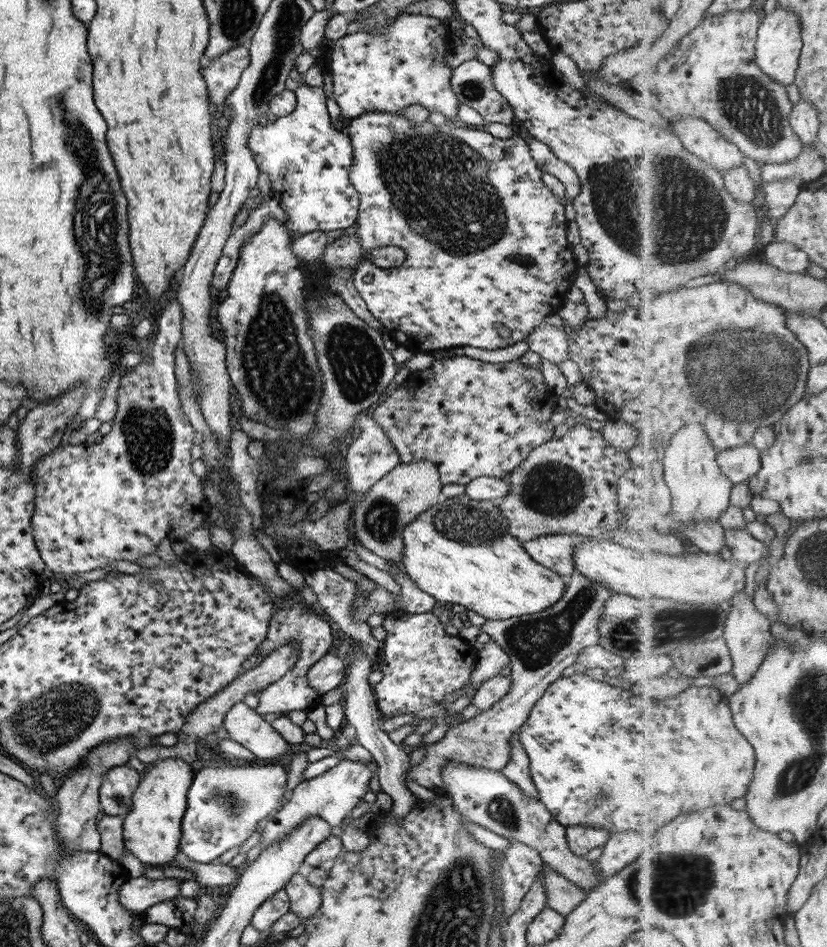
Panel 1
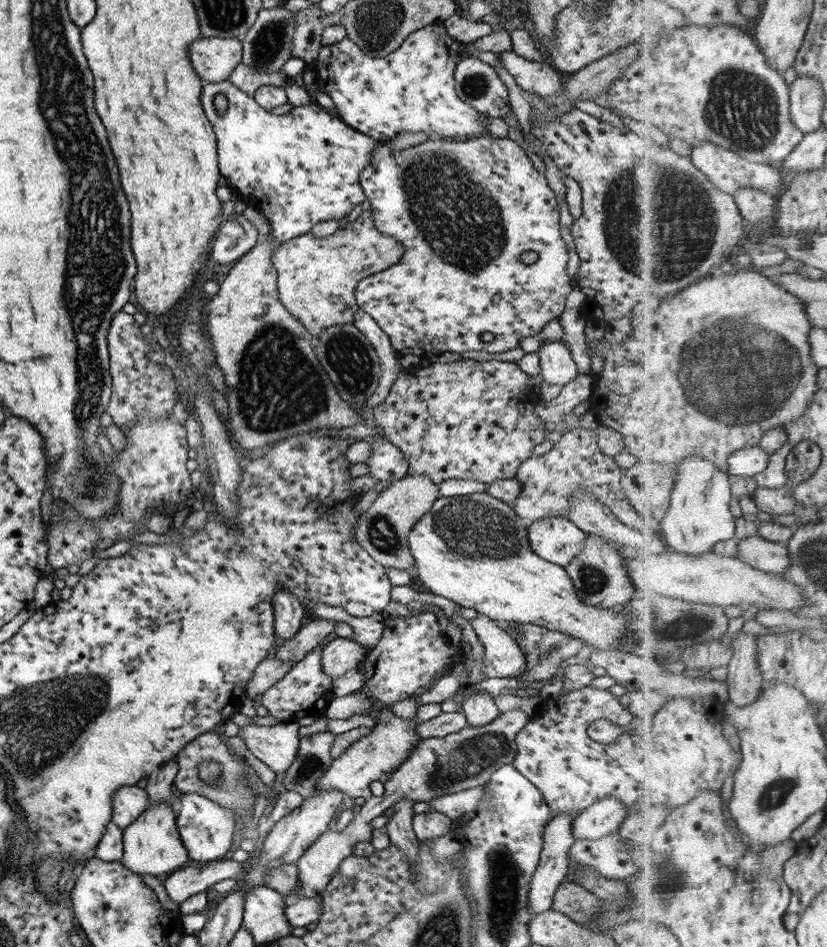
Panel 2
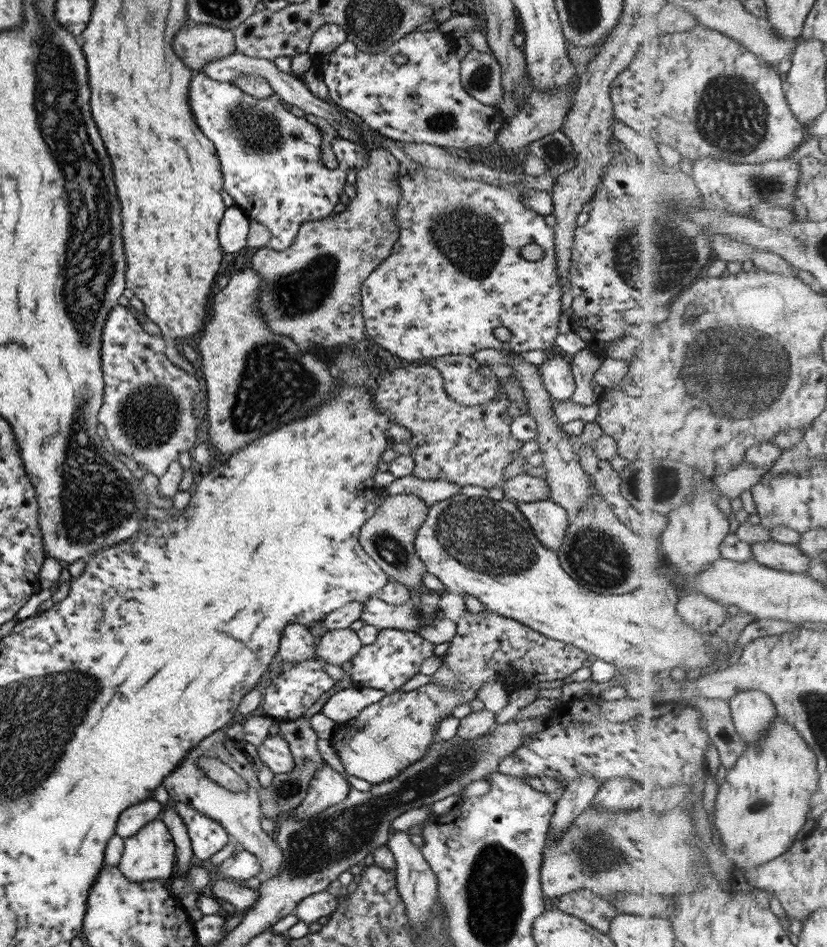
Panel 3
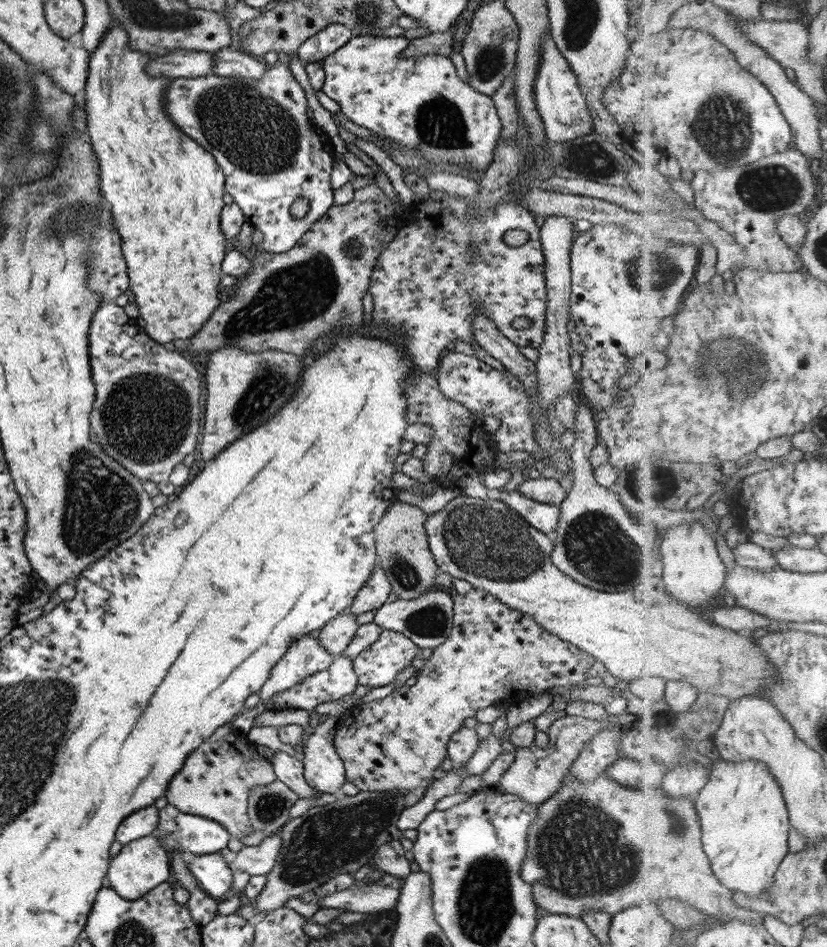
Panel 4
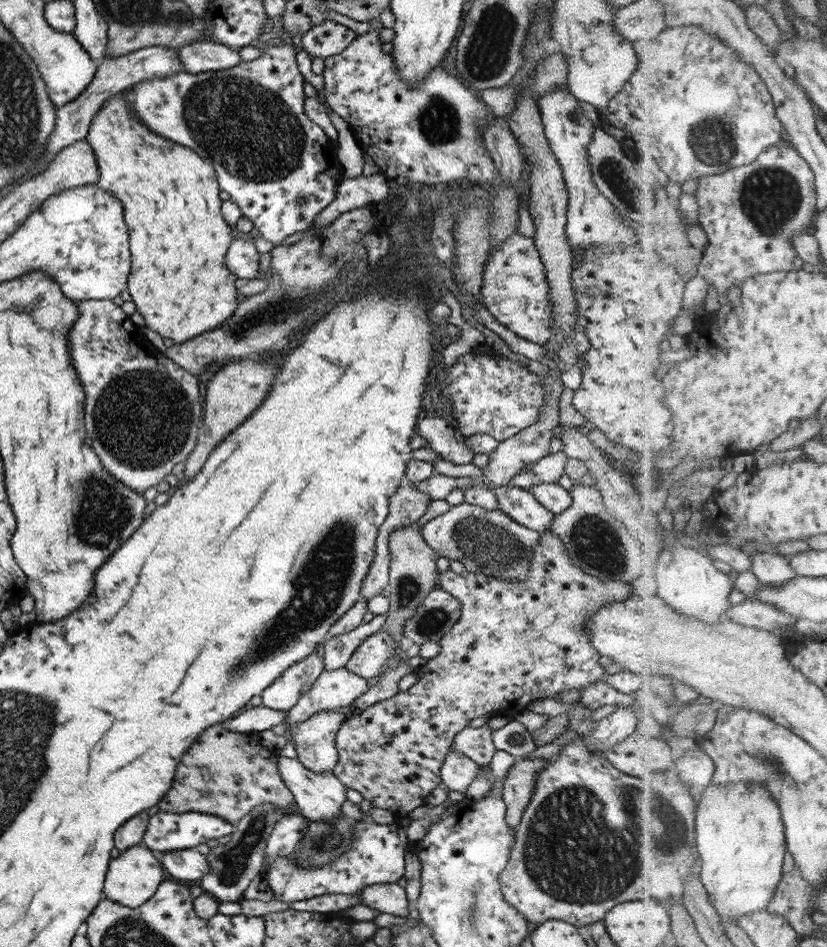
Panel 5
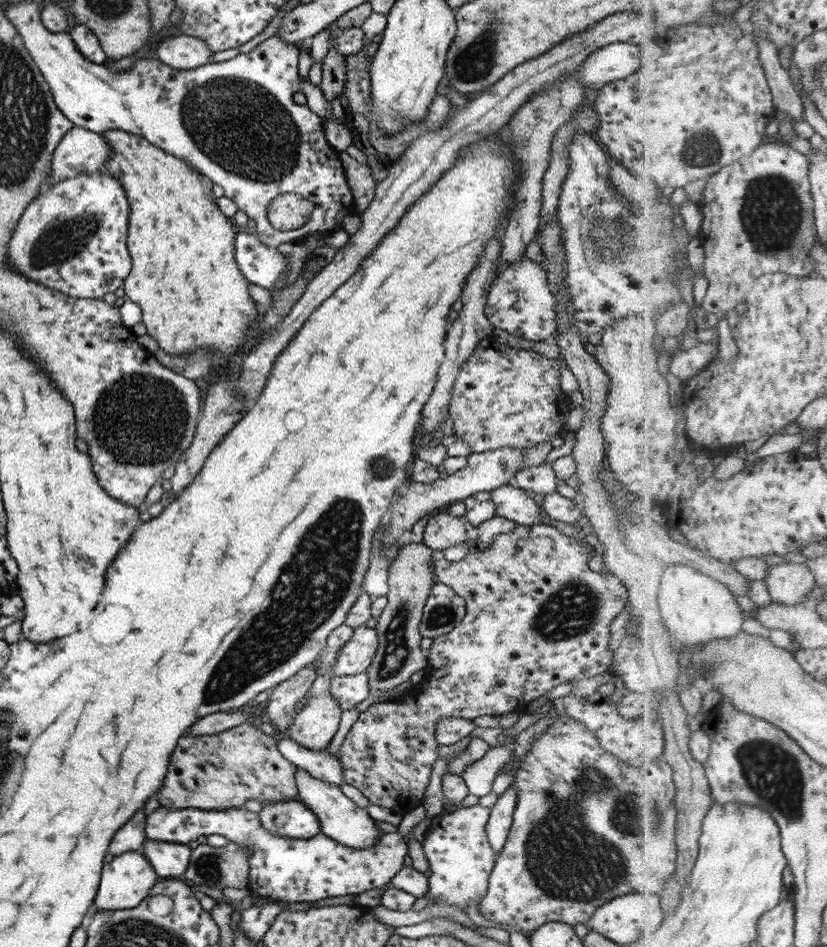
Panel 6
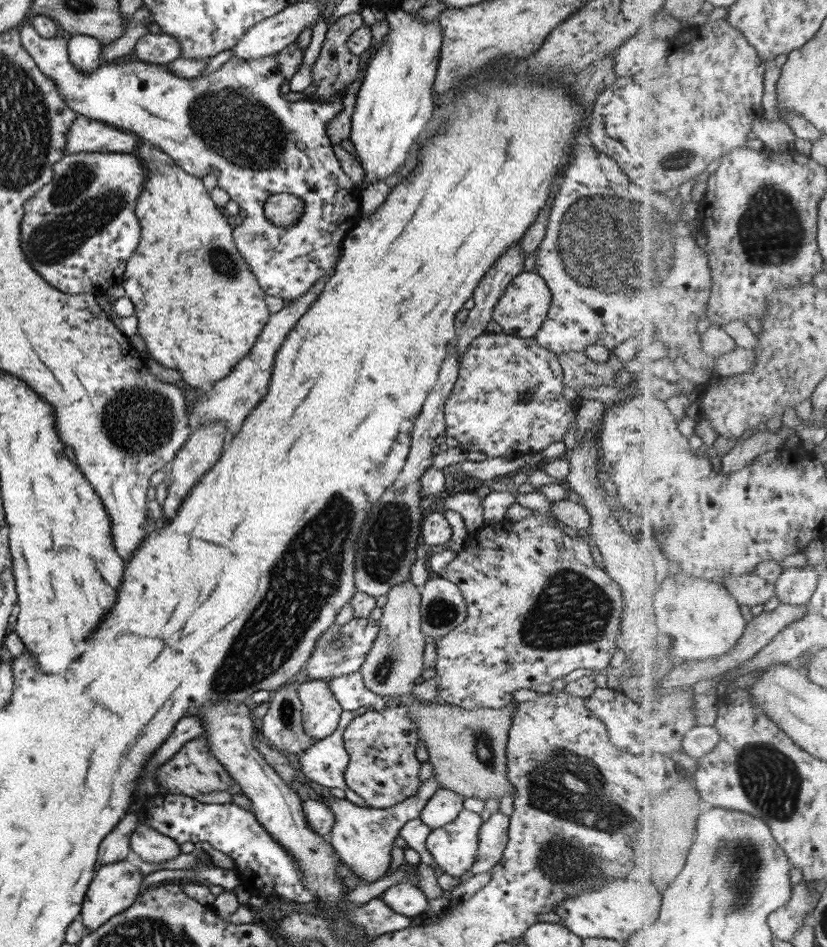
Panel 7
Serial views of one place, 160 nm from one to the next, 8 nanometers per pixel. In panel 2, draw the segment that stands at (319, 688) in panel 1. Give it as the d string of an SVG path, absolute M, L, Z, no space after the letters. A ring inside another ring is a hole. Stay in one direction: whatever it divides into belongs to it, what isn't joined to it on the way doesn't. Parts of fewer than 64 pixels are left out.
M335 637L320 650L321 670L327 677L336 679L347 670L356 668L364 659L367 648L351 638Z

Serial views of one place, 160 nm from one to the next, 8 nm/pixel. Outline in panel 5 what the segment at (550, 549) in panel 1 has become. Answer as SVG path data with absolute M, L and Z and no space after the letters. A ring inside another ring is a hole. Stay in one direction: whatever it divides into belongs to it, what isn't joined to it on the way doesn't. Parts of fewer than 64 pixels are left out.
M511 484L489 485L487 489L494 492L497 508L517 524L537 533L550 529L554 514L539 504L527 489Z

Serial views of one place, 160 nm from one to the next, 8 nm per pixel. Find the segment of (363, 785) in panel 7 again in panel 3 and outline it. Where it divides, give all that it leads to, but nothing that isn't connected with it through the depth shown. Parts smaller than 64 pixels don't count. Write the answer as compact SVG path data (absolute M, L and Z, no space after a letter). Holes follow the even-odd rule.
M486 609L482 610L480 614L470 613L466 610L462 612L462 617L455 623L455 634L449 640L451 641L449 648L441 658L442 665L447 665L456 674L458 682L450 688L444 688L442 684L430 680L427 684L414 688L409 692L397 691L393 694L387 694L381 700L360 710L349 721L335 724L330 744L345 773L376 786L380 782L392 779L405 768L409 768L411 764L421 760L429 747L435 742L436 724L441 719L451 715L451 710L455 708L455 705L465 704L465 702L467 703L475 698L481 683L496 682L505 690L517 690L515 689L517 685L527 687L531 682L562 679L588 663L587 655L573 645L551 640L520 622L493 614Z

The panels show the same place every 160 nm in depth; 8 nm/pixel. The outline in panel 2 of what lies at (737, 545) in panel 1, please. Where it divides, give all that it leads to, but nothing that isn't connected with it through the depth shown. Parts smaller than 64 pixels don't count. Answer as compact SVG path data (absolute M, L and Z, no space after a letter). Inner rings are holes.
M759 535L745 539L738 538L739 559L753 568L775 574L784 573L791 566L790 550L787 543L775 543Z

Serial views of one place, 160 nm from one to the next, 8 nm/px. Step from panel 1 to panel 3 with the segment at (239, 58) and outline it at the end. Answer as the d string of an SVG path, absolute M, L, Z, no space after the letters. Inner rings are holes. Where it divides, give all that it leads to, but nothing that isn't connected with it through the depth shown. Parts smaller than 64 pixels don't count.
M186 22L175 34L171 48L193 73L199 73L206 62L235 53L234 34L212 24Z

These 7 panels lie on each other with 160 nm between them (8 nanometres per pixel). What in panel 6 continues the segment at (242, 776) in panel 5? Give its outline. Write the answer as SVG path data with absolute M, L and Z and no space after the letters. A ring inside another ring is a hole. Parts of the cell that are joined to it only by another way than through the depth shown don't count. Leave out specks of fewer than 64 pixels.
M243 723L217 734L181 736L169 757L167 773L156 793L159 807L165 809L195 808L201 810L244 807L247 800L264 804L294 800L297 794L294 783L295 766L287 761L276 748L277 739L260 732L256 725Z

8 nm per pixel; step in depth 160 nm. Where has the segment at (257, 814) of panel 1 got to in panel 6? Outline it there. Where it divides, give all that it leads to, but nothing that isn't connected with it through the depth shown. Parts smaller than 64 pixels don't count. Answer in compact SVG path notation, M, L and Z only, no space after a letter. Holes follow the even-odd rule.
M158 807L145 817L144 835L151 840L170 842L185 845L199 836L221 834L231 843L250 852L247 887L251 895L267 897L289 902L315 902L329 896L356 895L373 888L381 888L389 882L407 861L406 842L401 835L395 832L381 833L374 845L362 849L352 849L342 844L337 844L323 833L317 833L307 840L299 838L285 838L269 834L261 825L257 814L241 807L231 809L201 810L195 808L165 809Z

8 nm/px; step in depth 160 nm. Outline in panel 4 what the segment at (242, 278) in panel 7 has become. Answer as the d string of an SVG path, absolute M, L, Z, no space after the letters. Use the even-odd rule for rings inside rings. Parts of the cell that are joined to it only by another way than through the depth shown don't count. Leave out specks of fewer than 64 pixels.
M111 18L111 26L103 33L101 42L95 46L90 52L88 60L88 75L86 76L84 101L85 101L85 114L87 124L87 134L89 134L88 140L91 140L93 144L93 150L95 150L95 156L97 156L97 162L99 162L99 182L101 182L101 194L103 198L111 204L111 218L113 218L113 226L117 228L117 234L121 240L121 257L125 261L127 266L128 277L128 290L133 294L134 302L137 305L139 311L139 317L145 321L143 330L145 334L152 338L155 343L167 344L172 340L183 340L185 338L191 338L201 326L209 319L209 316L213 315L213 312L217 310L219 299L217 299L217 286L219 286L222 276L221 262L223 256L226 254L225 246L227 244L226 238L220 229L220 212L224 207L221 196L225 194L224 189L224 174L222 170L217 166L213 156L209 154L205 149L202 149L197 142L190 139L189 136L183 136L183 132L177 130L177 127L173 124L173 121L166 115L164 109L164 94L166 88L170 83L169 77L150 75L146 71L148 62L152 59L153 54L140 53L138 50L129 48L129 40L127 40L126 30L121 24L115 22Z

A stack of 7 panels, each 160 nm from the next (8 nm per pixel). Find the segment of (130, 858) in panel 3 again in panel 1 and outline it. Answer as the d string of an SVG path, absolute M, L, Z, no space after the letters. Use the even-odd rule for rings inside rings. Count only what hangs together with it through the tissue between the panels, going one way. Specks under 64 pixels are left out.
M167 758L146 766L131 796L131 811L122 820L122 844L145 867L165 866L178 850L181 817L185 811L187 790L194 774L181 758Z

